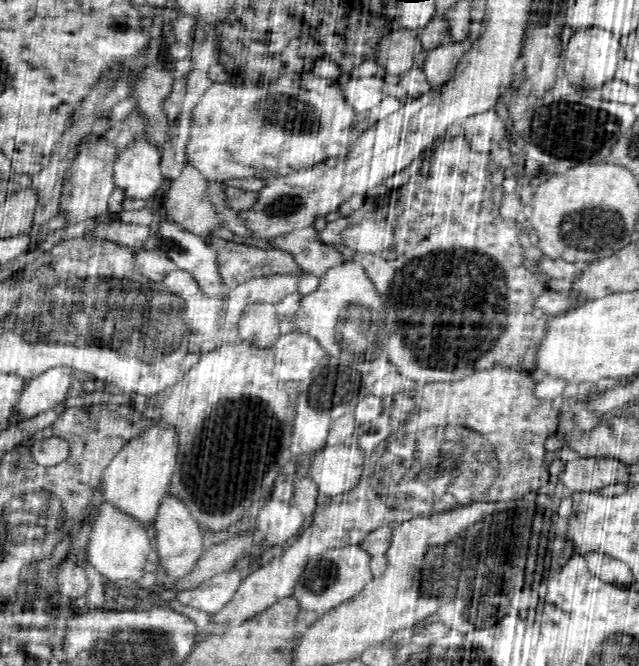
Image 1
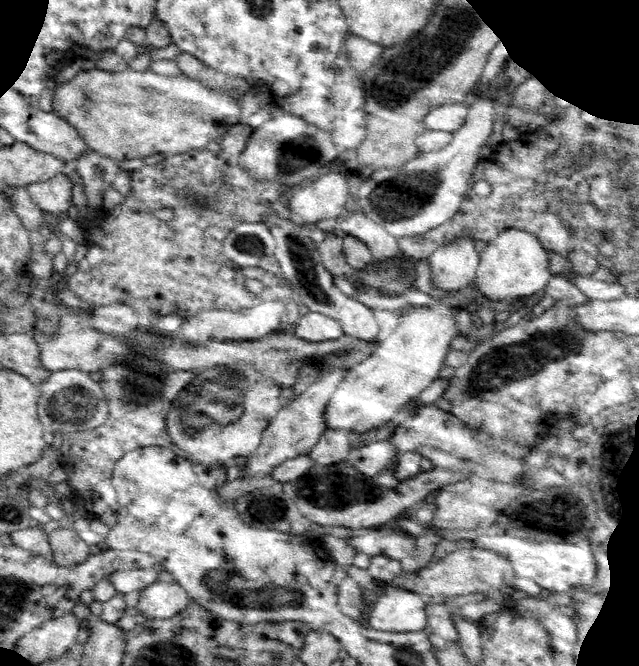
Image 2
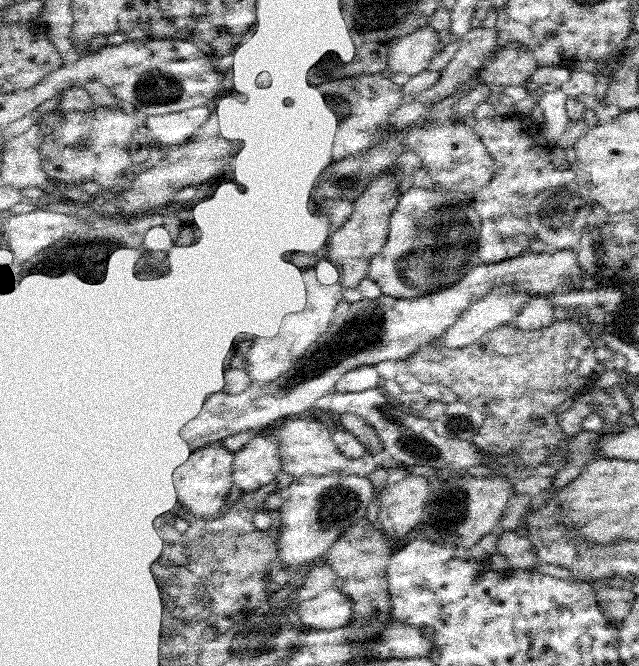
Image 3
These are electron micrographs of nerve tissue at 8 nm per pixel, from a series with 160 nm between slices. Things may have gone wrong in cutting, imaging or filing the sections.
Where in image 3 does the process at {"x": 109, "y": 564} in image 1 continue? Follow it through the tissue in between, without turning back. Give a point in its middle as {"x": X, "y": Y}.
{"x": 202, "y": 479}

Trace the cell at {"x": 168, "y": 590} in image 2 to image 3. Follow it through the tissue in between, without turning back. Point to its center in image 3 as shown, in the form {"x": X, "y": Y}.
{"x": 412, "y": 54}

